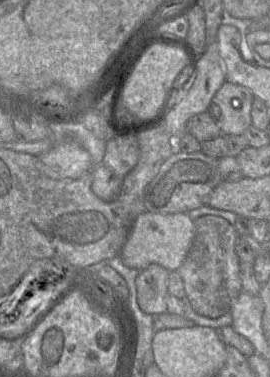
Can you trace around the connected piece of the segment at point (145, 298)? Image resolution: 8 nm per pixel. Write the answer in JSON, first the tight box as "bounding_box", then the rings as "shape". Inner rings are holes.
{"bounding_box":[135,264,170,314],"shape":[[[150,264],[135,279],[137,302],[147,314],[167,312],[168,277],[170,271],[159,264]]]}

